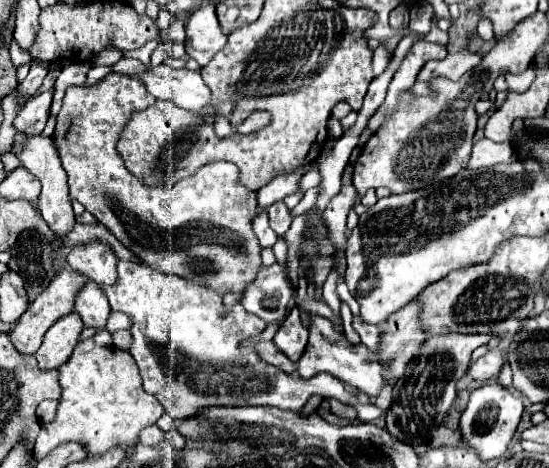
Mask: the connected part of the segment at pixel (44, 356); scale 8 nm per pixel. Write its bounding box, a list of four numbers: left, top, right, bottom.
[35,313,83,371]

